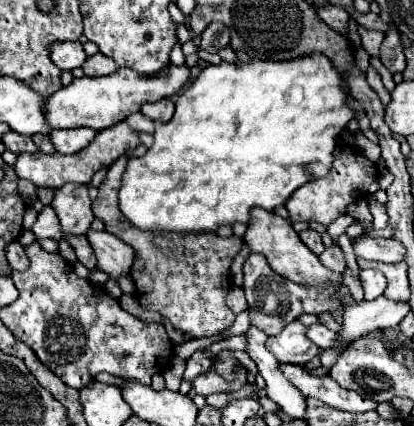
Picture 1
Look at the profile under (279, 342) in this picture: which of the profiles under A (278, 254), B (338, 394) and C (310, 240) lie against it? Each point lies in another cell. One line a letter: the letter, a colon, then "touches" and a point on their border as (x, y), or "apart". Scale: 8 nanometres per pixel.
A: apart
B: touches (292, 364)
C: apart

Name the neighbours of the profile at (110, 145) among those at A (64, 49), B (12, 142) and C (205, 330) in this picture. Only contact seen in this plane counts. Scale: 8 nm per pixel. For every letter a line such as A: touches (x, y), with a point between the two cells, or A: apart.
A: apart
B: touches (29, 152)
C: touches (116, 159)

